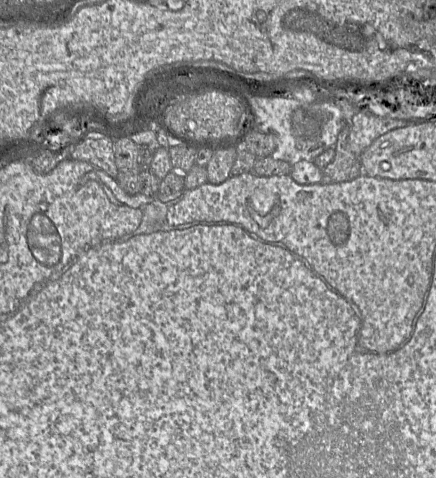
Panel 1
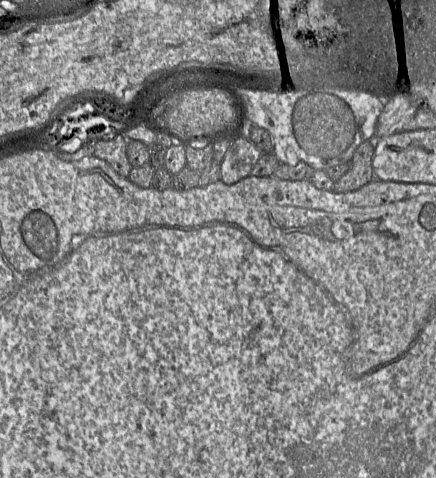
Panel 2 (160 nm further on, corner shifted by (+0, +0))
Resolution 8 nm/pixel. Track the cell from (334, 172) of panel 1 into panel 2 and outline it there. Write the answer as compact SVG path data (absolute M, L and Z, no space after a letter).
M365 140L356 148L351 158L351 167L334 183L335 192L354 191L373 180L374 151L374 140Z

